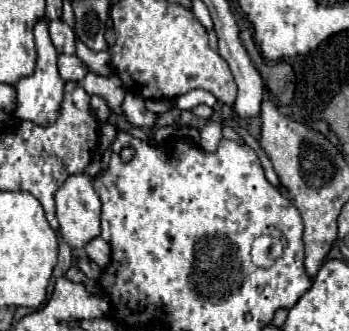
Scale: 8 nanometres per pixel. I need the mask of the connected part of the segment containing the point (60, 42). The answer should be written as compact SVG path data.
M62 19L50 21L50 39L58 53L74 53L76 51L74 29L68 23L64 23Z

